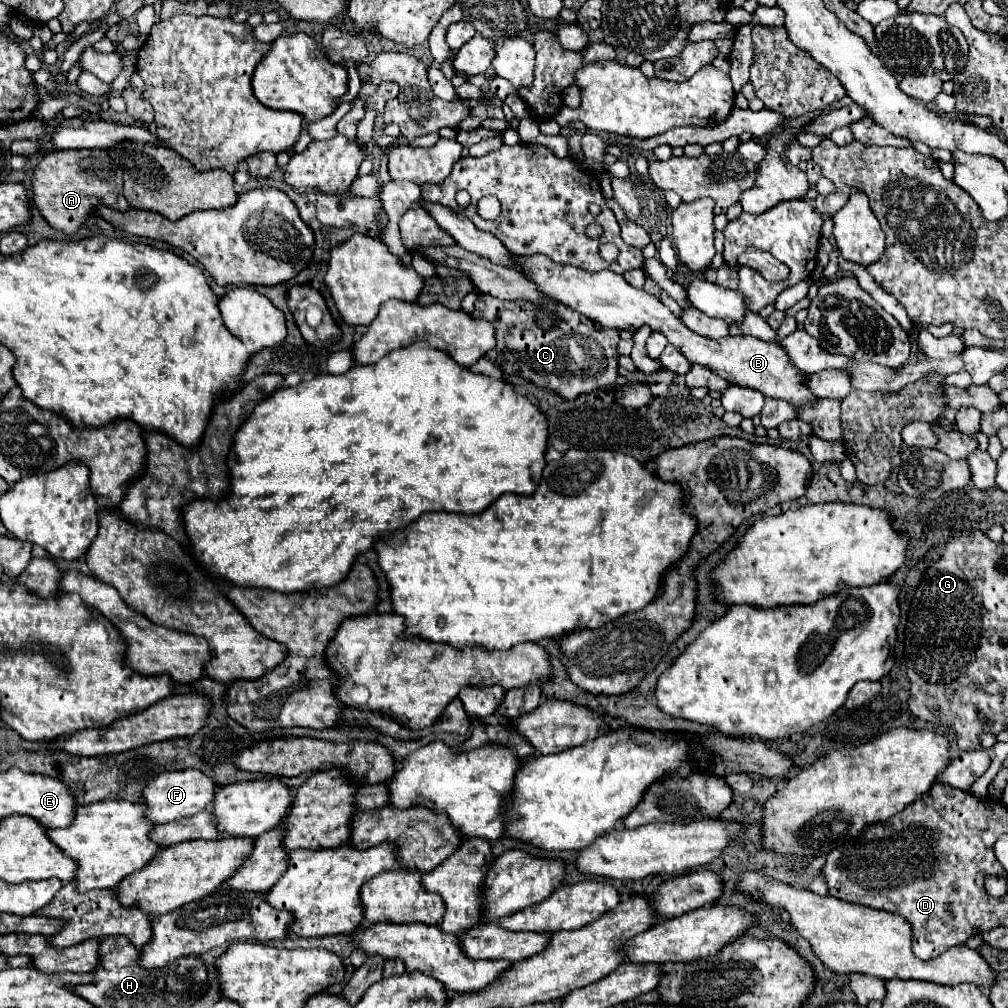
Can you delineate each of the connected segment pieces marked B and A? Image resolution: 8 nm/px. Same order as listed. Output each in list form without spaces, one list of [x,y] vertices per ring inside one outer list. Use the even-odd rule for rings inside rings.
[[[542,254],[518,256],[518,262],[524,268],[526,278],[536,282],[544,294],[578,310],[586,318],[600,322],[602,326],[628,330],[628,332],[636,332],[642,326],[650,326],[652,332],[664,334],[668,342],[680,348],[680,352],[684,352],[684,356],[692,364],[704,364],[706,368],[712,368],[716,376],[728,380],[730,384],[752,388],[762,392],[764,396],[782,398],[790,404],[804,404],[816,398],[804,386],[804,372],[788,362],[786,352],[776,342],[764,342],[752,336],[728,336],[728,340],[704,340],[704,336],[696,336],[696,332],[692,332],[678,316],[674,316],[660,302],[658,296],[642,288],[632,288],[632,284],[628,284],[620,274],[614,274],[610,270],[586,272],[576,266],[556,264]]]
[[[58,150],[40,156],[32,176],[32,200],[52,228],[74,234],[90,216],[96,204],[114,210],[128,210],[130,204],[122,194],[122,170],[104,150]]]

